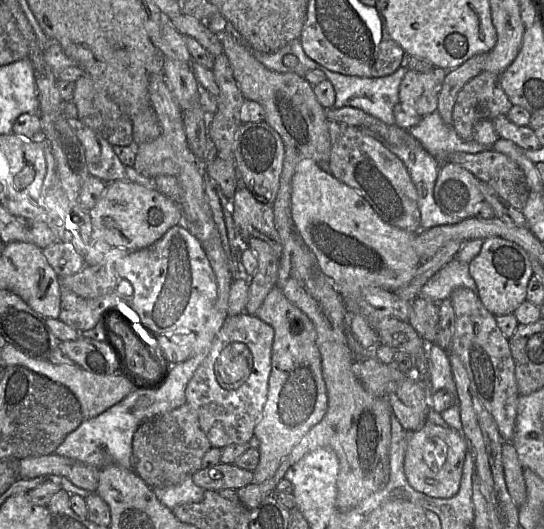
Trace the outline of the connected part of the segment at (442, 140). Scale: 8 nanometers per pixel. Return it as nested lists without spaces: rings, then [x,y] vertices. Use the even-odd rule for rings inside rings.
[[[438,112],[424,116],[408,133],[417,139],[432,157],[444,163],[448,154],[453,152],[479,153],[491,150],[475,140],[464,140],[456,132],[453,125],[446,124]]]

